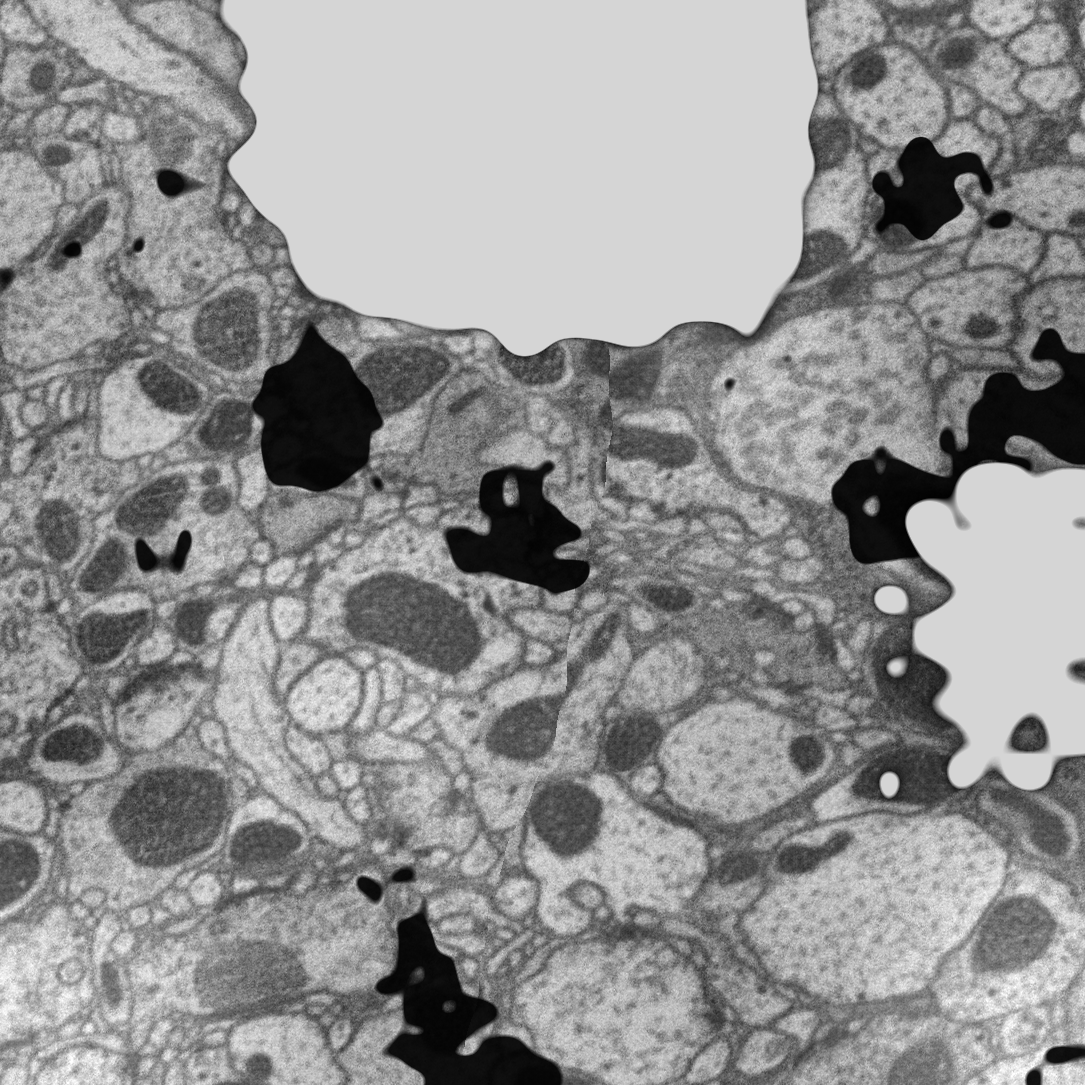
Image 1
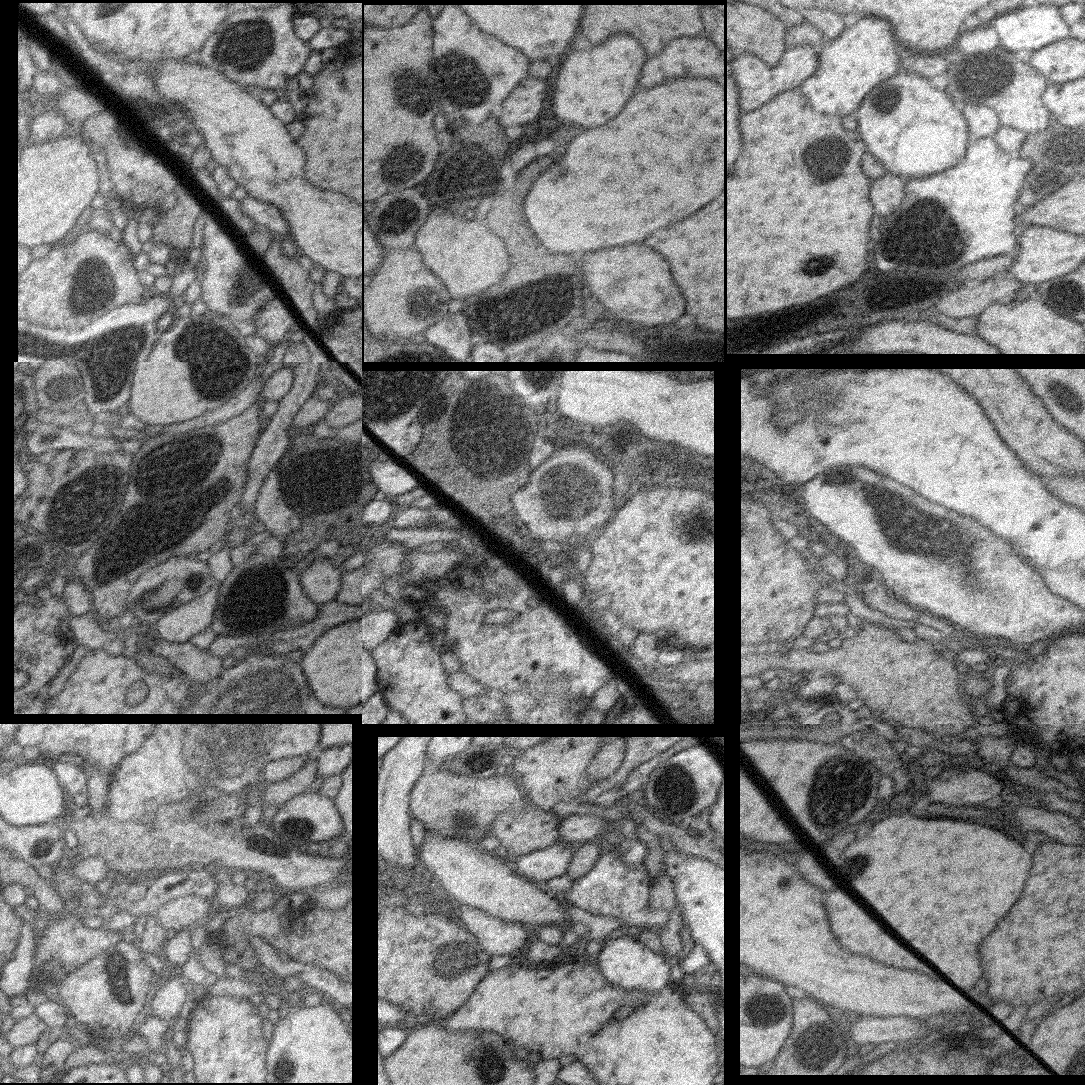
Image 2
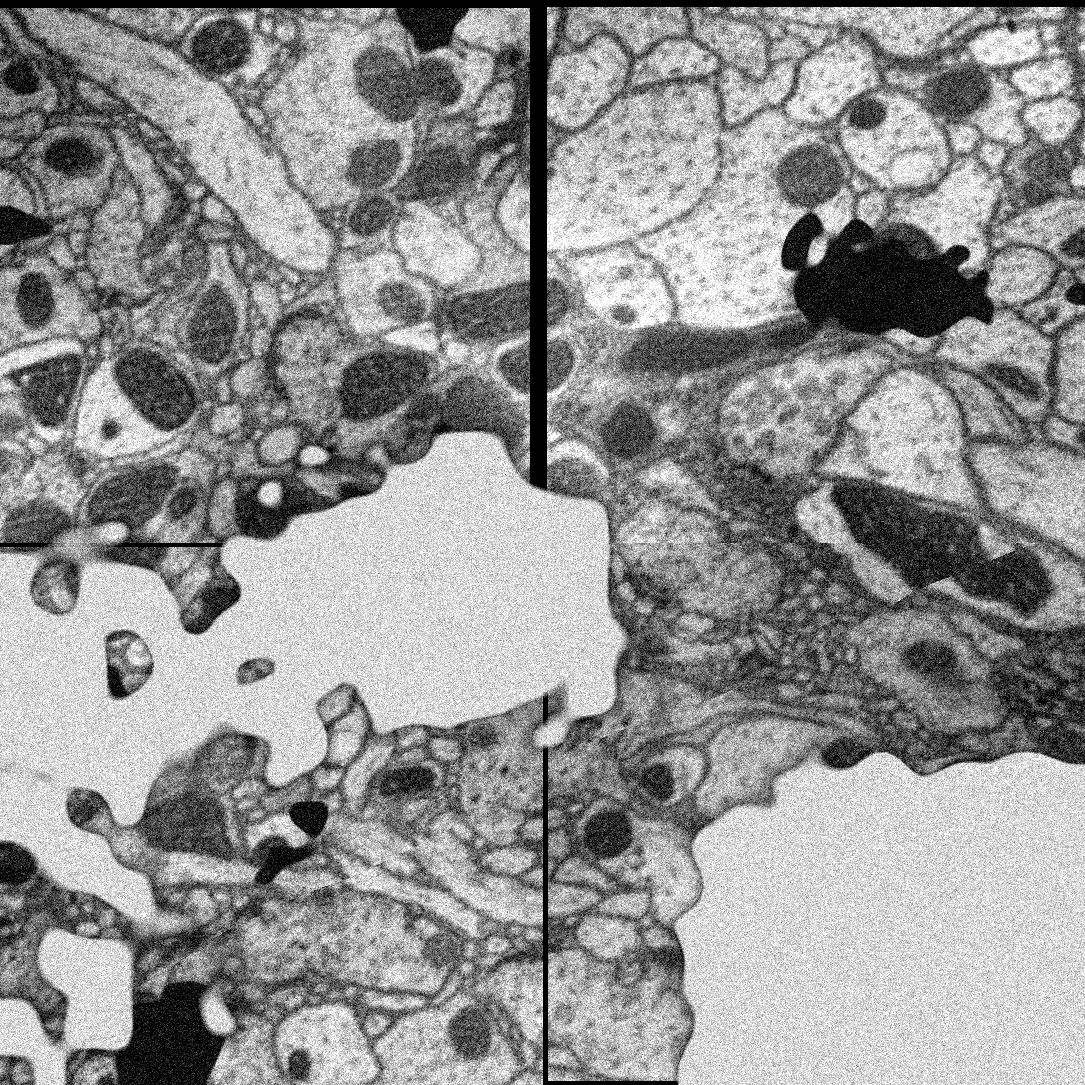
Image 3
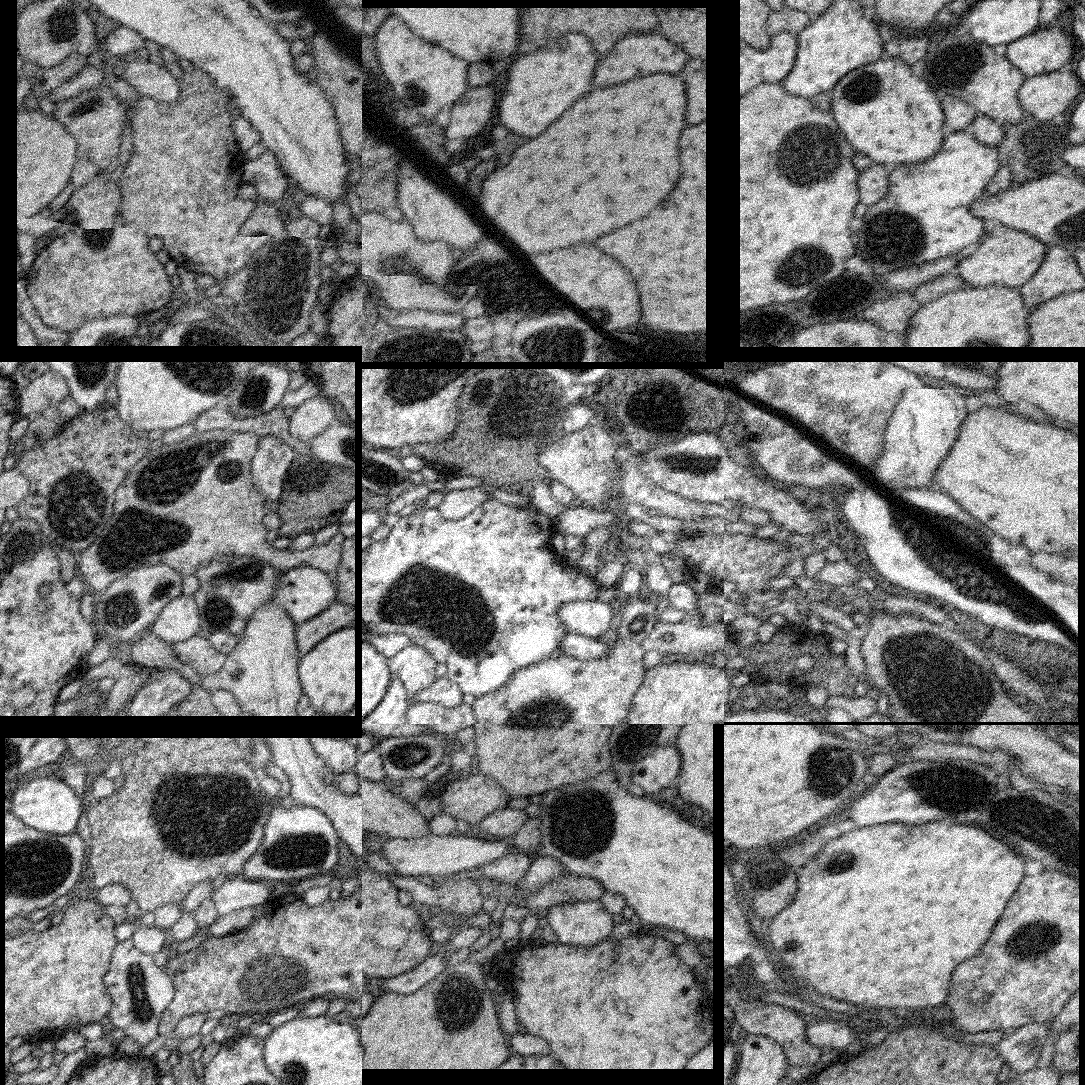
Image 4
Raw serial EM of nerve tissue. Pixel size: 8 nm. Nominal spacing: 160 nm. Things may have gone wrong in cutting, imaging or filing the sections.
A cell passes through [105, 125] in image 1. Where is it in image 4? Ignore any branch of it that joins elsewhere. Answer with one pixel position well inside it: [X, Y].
[151, 80]

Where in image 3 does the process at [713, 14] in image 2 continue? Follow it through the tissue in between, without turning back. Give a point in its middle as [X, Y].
[742, 43]

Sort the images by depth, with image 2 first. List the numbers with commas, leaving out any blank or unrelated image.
2, 3, 4, 1

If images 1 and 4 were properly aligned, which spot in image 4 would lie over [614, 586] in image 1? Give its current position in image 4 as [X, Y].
[635, 601]

